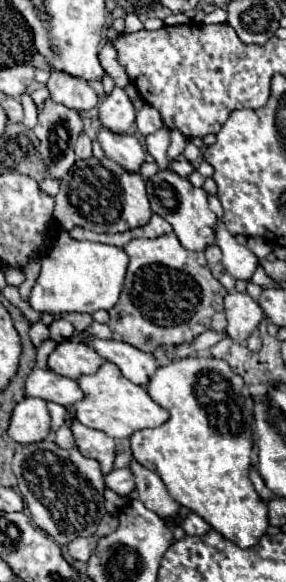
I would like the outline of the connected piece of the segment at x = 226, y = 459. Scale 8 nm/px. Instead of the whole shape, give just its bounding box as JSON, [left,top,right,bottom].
[130,358,268,548]

